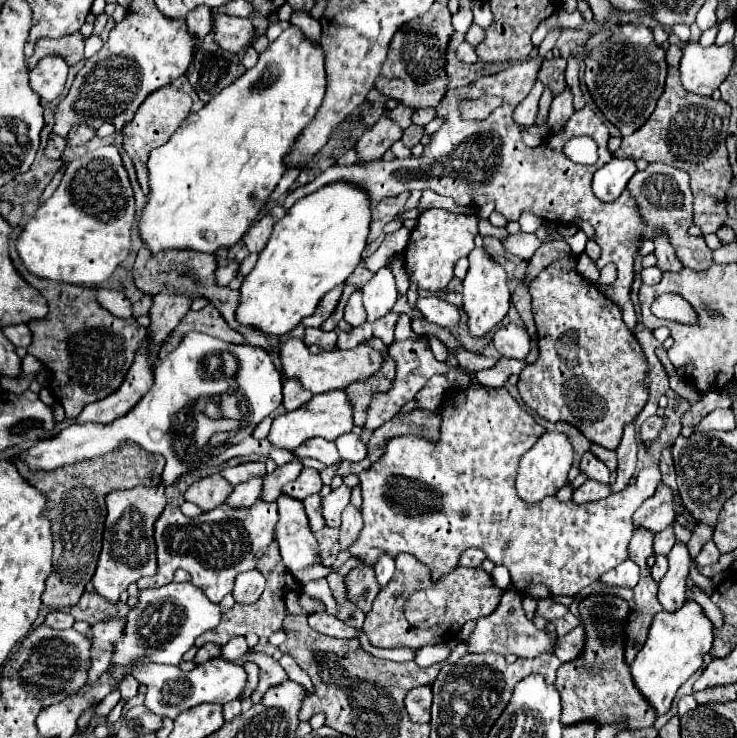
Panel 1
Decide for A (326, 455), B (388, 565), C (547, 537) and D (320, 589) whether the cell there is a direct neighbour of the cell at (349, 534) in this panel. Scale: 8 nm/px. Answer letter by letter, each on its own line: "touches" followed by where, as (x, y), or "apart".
A: apart
B: apart
C: touches (360, 529)
D: apart

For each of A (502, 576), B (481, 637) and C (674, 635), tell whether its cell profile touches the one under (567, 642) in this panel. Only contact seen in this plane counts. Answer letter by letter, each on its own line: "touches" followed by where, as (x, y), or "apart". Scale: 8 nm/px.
A: apart
B: touches (554, 643)
C: apart

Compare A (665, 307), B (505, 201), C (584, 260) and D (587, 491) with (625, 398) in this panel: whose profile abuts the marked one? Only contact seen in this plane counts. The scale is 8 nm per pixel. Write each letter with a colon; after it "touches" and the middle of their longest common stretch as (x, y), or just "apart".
A: apart
B: touches (618, 308)
C: touches (582, 274)
D: apart

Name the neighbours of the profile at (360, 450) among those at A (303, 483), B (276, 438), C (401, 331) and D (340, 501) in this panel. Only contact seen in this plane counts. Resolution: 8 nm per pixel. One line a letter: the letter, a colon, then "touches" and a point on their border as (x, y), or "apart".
A: apart
B: touches (340, 435)
C: apart
D: apart

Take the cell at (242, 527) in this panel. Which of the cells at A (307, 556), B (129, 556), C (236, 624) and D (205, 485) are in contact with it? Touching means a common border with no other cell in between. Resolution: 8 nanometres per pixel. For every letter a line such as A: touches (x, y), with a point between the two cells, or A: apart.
A: touches (277, 520)
B: touches (155, 546)
C: touches (263, 554)
D: touches (214, 507)

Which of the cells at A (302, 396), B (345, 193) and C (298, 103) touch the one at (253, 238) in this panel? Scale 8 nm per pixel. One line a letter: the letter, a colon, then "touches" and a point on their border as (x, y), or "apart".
A: apart
B: touches (271, 232)
C: touches (245, 232)

